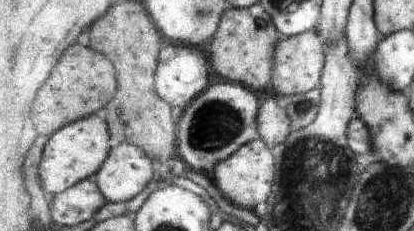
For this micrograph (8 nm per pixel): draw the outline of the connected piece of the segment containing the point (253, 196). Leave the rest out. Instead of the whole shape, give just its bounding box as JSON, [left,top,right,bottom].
[215,140,277,211]

